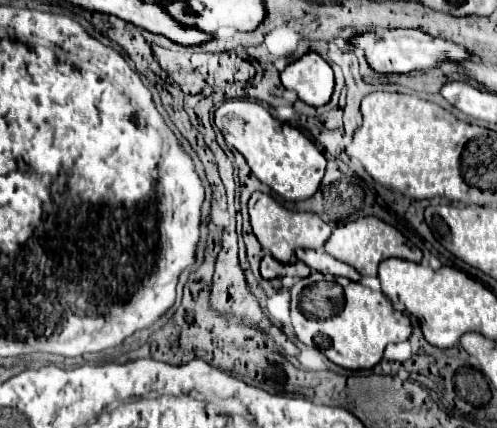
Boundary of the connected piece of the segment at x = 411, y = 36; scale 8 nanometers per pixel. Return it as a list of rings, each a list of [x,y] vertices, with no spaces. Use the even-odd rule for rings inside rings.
[[[389,29],[383,33],[365,31],[351,37],[349,43],[365,55],[369,67],[377,73],[409,73],[413,69],[437,67],[441,61],[463,61],[465,57],[469,57],[469,53],[463,47],[443,39],[429,37],[427,33],[415,29]]]

